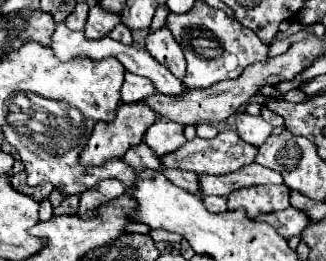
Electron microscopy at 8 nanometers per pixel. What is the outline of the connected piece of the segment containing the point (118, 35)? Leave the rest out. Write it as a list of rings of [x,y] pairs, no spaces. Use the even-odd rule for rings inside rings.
[[[120,23],[112,29],[112,33],[108,33],[108,37],[116,39],[116,41],[120,41],[120,43],[132,43],[132,33],[130,33],[130,29],[128,29],[126,25],[120,25]]]

